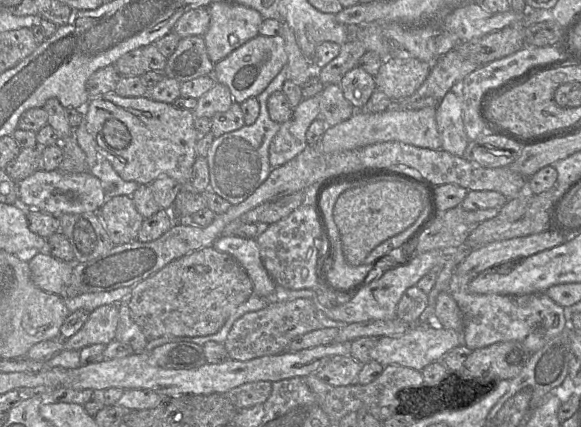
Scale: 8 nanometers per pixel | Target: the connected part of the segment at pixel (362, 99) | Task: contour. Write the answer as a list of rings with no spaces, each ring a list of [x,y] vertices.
[[[356,66],[345,74],[340,87],[355,110],[360,110],[376,89],[375,77]]]

